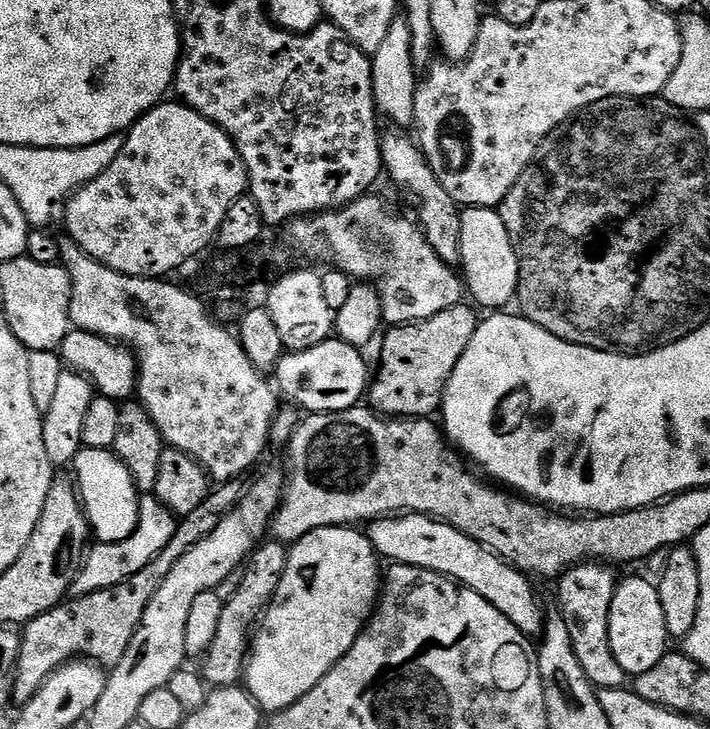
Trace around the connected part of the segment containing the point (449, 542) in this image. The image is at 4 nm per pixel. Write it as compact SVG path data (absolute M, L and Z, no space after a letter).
M397 514L371 521L367 525L366 535L385 561L388 559L388 562L409 564L442 574L449 580L463 584L465 588L472 588L474 594L482 594L490 606L502 610L502 614L506 614L506 618L510 618L510 622L514 622L514 626L518 626L525 636L536 638L543 633L546 612L536 605L533 581L495 556L490 549L474 542L474 538L462 534L462 530L454 530L454 526L436 520L433 516Z

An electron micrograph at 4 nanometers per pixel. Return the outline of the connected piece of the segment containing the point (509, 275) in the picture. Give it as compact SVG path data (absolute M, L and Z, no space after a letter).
M465 208L461 211L462 222L462 254L460 264L462 265L462 279L466 285L469 297L477 300L475 303L484 310L504 310L508 303L517 299L520 291L520 267L514 246L510 242L510 234L506 234L506 226L502 222L499 211L495 208Z

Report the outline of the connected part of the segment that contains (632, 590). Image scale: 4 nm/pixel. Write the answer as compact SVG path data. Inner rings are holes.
M632 576L629 580L621 579L616 585L616 593L610 602L610 618L608 619L608 641L610 650L614 650L614 658L618 658L618 666L629 677L635 678L646 674L662 662L662 658L670 651L670 637L666 630L666 613L662 610L662 598L660 589L655 583L643 580L640 576Z

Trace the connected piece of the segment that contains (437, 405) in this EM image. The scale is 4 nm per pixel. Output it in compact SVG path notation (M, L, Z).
M464 302L455 304L452 308L442 310L442 314L434 314L434 318L426 318L413 324L397 324L389 327L388 333L383 333L384 341L383 336L379 341L380 369L377 372L375 369L374 379L366 393L367 403L373 412L384 418L432 418L441 411L444 391L454 374L454 366L458 366L458 358L466 354L466 346L470 346L470 338L474 338L476 333L477 309L467 308L466 305Z

